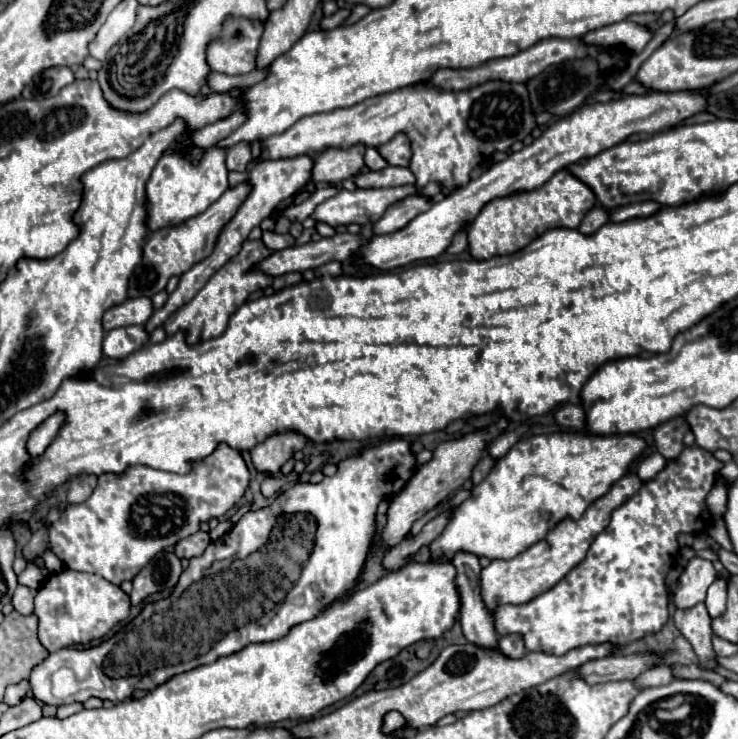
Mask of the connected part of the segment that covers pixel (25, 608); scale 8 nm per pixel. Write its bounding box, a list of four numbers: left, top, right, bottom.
[13,586,33,614]

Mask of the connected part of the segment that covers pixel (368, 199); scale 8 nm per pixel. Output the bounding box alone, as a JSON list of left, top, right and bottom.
[313,184,417,226]

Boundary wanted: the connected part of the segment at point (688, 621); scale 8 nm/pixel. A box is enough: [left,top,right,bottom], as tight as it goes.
[675,604,719,670]

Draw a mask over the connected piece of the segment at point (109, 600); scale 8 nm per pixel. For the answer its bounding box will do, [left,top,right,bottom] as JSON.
[35,568,131,652]

